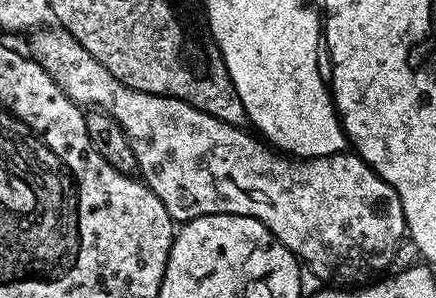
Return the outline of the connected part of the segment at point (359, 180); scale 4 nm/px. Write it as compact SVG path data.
M61 26L55 27L55 32L44 31L38 30L33 33L35 36L30 40L29 55L54 79L54 84L60 86L60 90L64 90L67 98L79 106L89 106L91 109L104 111L120 124L124 130L124 134L128 138L128 142L132 146L132 150L136 154L136 162L138 163L138 172L140 173L141 179L157 194L160 202L164 202L168 214L175 222L195 220L197 216L211 216L217 212L256 218L289 252L293 252L299 261L306 263L307 260L310 263L311 270L314 271L313 275L318 280L323 278L323 276L334 276L334 260L338 260L338 256L346 256L346 252L350 252L350 260L354 260L354 264L350 264L350 268L342 268L342 272L350 272L350 276L354 276L354 268L358 268L358 256L366 256L366 264L384 264L388 269L390 266L386 263L386 260L389 260L392 265L395 263L396 257L398 256L398 243L401 242L402 236L404 240L404 237L407 235L404 206L400 202L400 198L396 194L394 187L388 182L381 180L363 162L361 156L343 150L337 152L335 156L315 156L313 158L302 159L283 158L273 147L267 146L261 139L258 139L259 141L253 140L248 133L242 132L246 130L243 130L241 127L220 122L216 118L212 118L208 114L196 110L188 102L177 100L171 96L153 96L147 92L126 88L124 82L112 78L112 74L108 74L108 70L104 70L104 66L100 66L100 62L96 62L96 58L92 58L92 54L88 54L88 50L84 50L84 46L80 46L80 42L76 42L76 38L72 38L72 34L68 34Z

